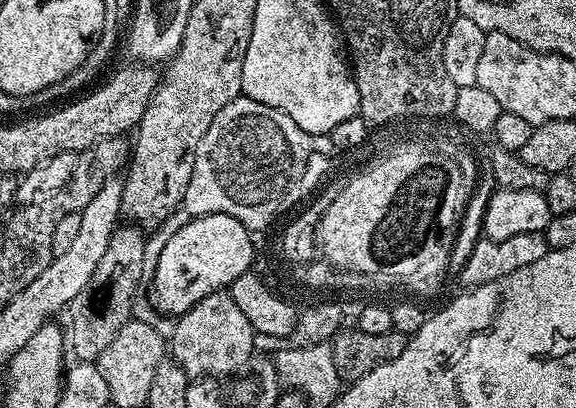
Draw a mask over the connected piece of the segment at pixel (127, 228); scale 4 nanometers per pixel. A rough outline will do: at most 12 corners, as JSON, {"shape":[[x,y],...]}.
{"shape":[[116,227],[68,308],[68,343],[97,362],[133,318],[143,230]]}

